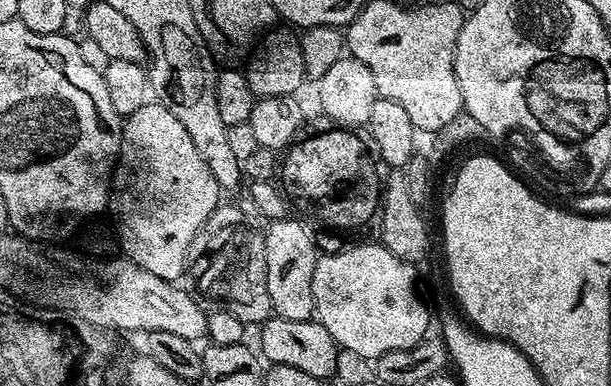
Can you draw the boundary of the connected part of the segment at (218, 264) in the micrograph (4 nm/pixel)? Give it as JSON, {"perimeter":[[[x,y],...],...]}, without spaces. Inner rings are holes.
{"perimeter":[[[234,203],[219,204],[217,209],[200,227],[196,239],[192,239],[192,247],[186,260],[185,280],[190,280],[188,292],[196,304],[206,313],[228,311],[228,315],[236,315],[236,319],[247,323],[261,323],[271,316],[270,300],[268,299],[268,267],[264,255],[265,236],[253,229],[244,221],[243,212]]]}

